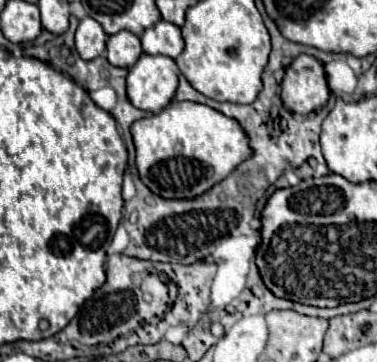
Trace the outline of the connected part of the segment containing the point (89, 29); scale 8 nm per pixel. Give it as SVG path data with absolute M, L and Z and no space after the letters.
M84 18L76 30L76 50L84 60L92 60L104 54L108 34L94 18Z

